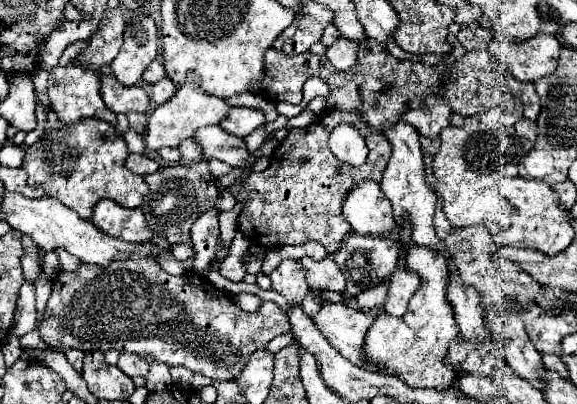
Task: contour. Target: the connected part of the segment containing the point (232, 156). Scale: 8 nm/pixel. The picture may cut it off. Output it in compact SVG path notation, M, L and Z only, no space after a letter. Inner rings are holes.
M218 125L198 129L194 139L202 145L204 159L220 159L236 169L246 169L254 163L254 155L248 151L244 139L226 133Z

